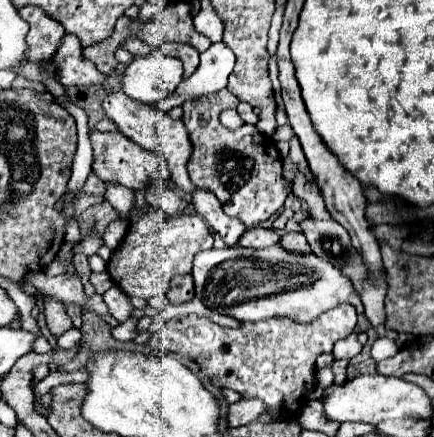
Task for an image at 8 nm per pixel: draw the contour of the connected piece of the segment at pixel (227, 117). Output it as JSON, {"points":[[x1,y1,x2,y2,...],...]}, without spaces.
{"points":[[223,110,221,112,221,122,223,122,223,126,227,126,227,128,241,128,245,122,239,118,239,114,237,114,237,110]]}

